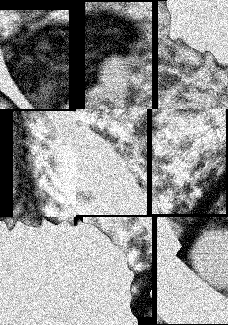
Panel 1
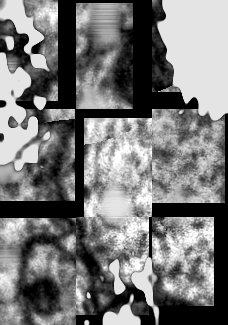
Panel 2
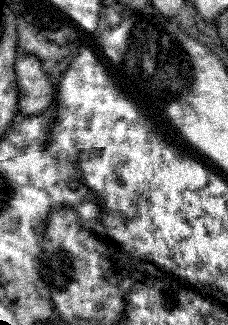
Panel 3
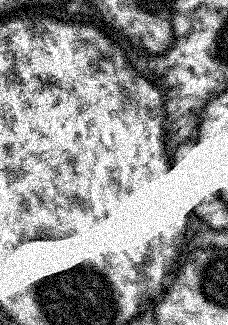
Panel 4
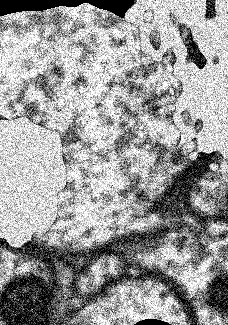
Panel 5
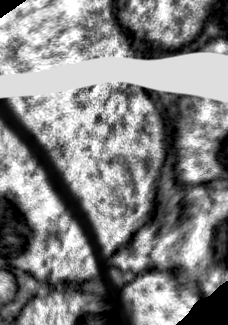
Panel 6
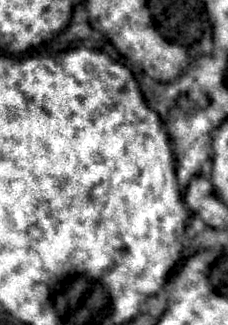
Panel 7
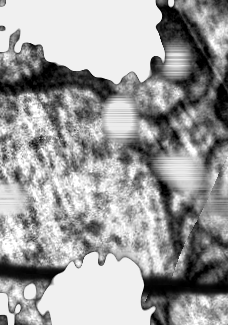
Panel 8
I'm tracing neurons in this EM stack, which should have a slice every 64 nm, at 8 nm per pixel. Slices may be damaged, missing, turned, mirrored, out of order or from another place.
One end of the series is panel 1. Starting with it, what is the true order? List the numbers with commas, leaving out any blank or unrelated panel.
1, 2, 3, 4, 5, 6, 7, 8

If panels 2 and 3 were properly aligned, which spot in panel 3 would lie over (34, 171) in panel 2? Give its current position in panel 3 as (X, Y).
(51, 158)

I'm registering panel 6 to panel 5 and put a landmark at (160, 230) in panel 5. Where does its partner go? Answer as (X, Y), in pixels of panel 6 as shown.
(137, 234)

